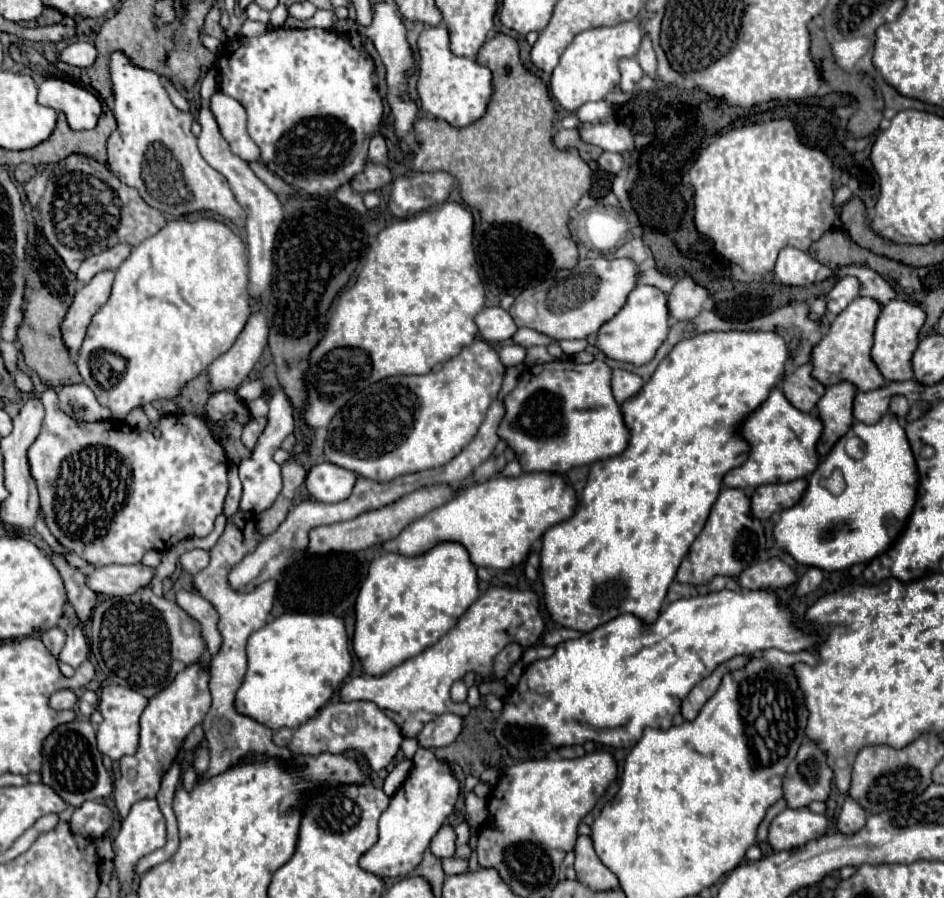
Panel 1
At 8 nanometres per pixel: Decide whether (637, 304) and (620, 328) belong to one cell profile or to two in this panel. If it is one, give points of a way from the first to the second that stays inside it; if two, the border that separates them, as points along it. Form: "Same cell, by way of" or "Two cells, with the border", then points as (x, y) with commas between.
Same cell, by way of (626, 316)

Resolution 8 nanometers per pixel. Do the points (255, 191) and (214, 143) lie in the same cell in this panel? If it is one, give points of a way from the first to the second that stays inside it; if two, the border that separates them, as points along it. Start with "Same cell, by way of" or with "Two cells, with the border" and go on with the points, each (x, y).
Same cell, by way of (249, 181)

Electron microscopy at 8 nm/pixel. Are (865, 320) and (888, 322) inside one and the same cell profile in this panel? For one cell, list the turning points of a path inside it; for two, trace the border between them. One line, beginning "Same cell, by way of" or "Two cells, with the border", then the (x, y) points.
Two cells, with the border (883, 305), (880, 317), (876, 322), (871, 355), (872, 360), (874, 360), (887, 382)

